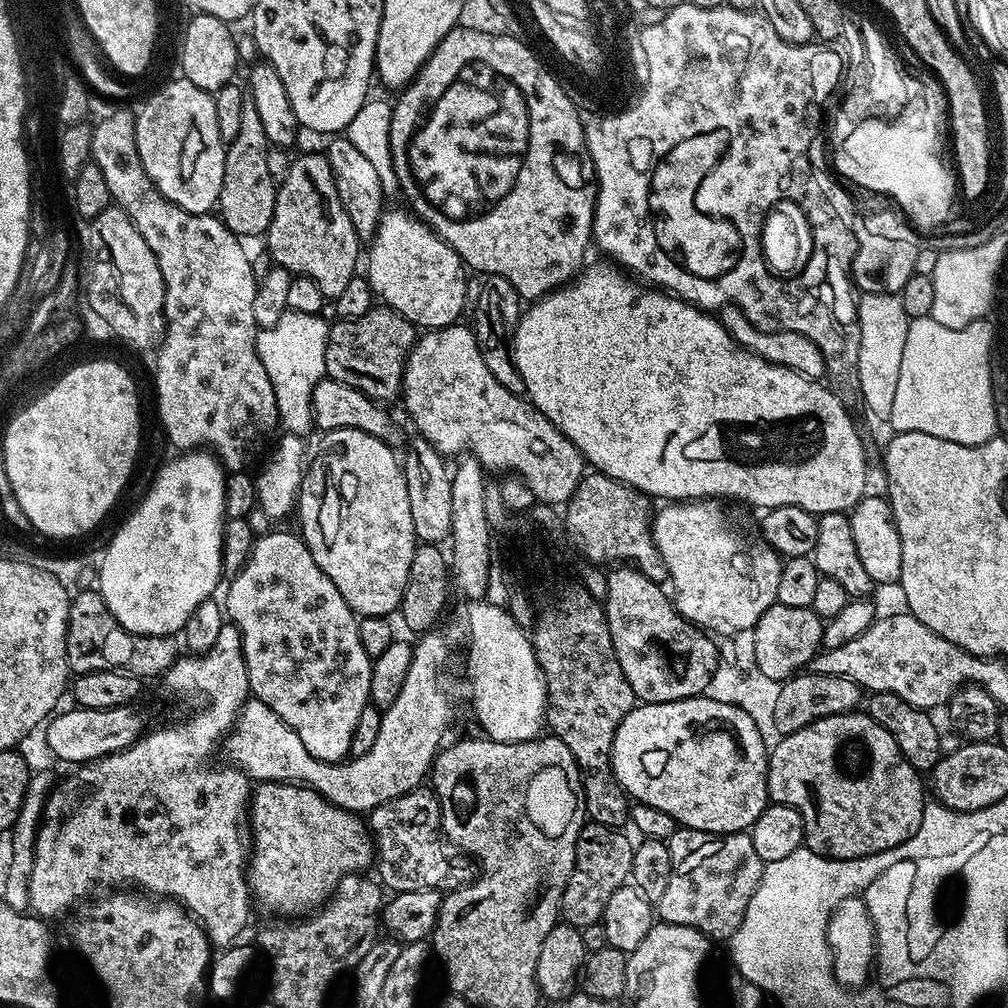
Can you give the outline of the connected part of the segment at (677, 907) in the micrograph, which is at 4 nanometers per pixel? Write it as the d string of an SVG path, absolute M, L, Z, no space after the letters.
M677 827L673 836L666 841L672 855L672 873L669 886L658 903L658 916L663 923L690 926L698 930L709 941L731 941L738 926L742 926L746 906L750 906L750 898L754 890L758 890L760 879L764 873L764 861L758 858L754 850L754 842L748 832L727 832L720 836L716 832L703 832L693 828Z

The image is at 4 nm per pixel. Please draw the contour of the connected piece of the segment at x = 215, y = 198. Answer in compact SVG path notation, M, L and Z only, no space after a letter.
M177 78L169 84L162 85L141 106L140 112L135 113L138 158L142 158L142 166L150 182L154 182L157 190L170 202L174 202L182 210L192 212L195 216L211 213L220 202L226 142L218 130L218 114L214 114L215 105L216 98L213 93L194 86L194 82Z

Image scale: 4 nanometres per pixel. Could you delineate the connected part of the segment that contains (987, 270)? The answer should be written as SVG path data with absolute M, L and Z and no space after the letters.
M997 238L988 240L985 245L973 246L972 249L941 251L931 276L937 295L936 319L944 321L944 324L961 325L973 316L979 316L984 311L985 304L988 304L993 273L1005 253L1002 241Z

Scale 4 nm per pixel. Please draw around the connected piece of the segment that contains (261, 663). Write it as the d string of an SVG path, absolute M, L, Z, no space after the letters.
M268 532L253 539L242 570L227 581L228 593L222 596L222 607L242 638L251 695L266 702L266 706L302 738L302 746L306 746L314 758L335 764L351 753L358 718L362 718L362 710L369 707L373 657L362 650L362 638L358 638L360 620L356 613L346 598L338 594L338 586L326 578L322 566L314 562L314 554L310 554L307 544L293 532Z

